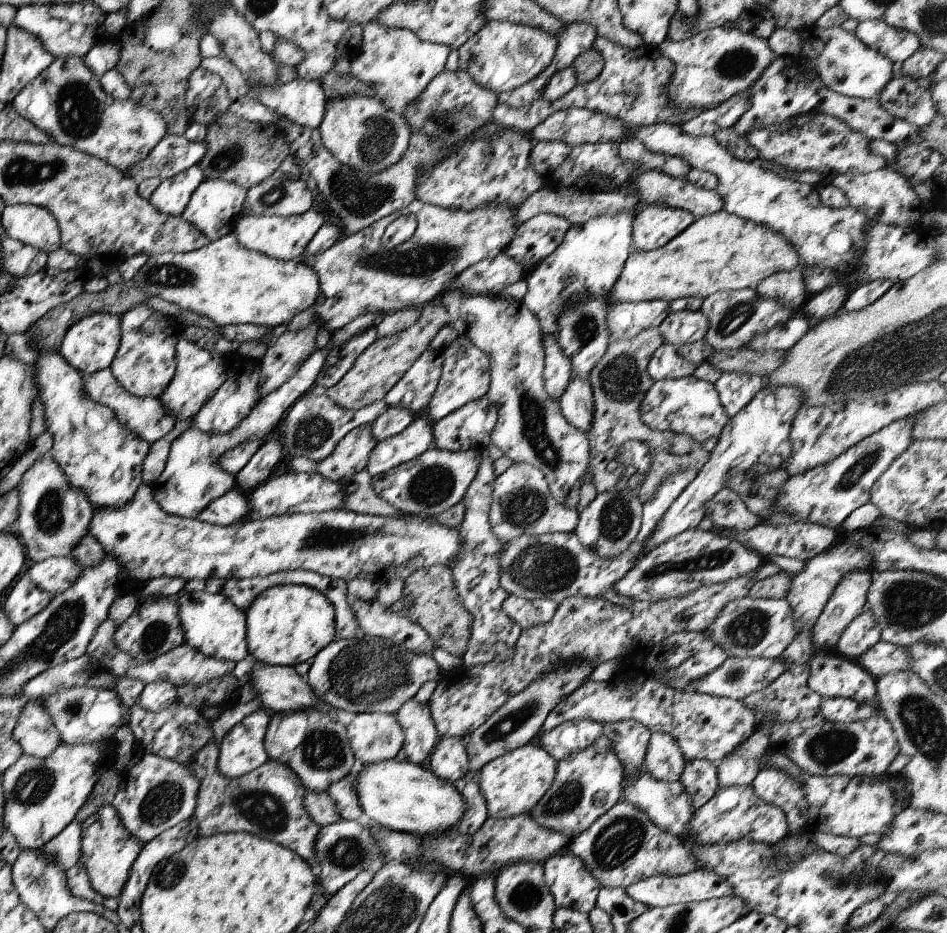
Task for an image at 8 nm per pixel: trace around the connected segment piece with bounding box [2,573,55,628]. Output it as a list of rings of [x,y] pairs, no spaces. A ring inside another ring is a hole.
[[[25,573],[10,590],[2,609],[10,624],[15,628],[30,620],[35,614],[42,612],[55,597],[52,593],[42,590]]]

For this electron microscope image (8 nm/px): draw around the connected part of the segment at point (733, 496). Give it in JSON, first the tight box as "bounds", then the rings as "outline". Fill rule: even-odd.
{"bounds":[705,486,762,532],"outline":[[[726,486],[722,487],[705,506],[705,515],[710,516],[714,527],[744,532],[762,522],[760,516],[747,509],[739,494]]]}

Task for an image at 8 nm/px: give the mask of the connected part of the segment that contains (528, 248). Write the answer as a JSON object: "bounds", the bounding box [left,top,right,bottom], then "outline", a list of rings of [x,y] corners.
{"bounds":[506,213,571,273],"outline":[[[554,213],[537,214],[517,227],[513,239],[506,248],[506,252],[523,264],[525,272],[530,273],[562,244],[571,226],[569,220]]]}

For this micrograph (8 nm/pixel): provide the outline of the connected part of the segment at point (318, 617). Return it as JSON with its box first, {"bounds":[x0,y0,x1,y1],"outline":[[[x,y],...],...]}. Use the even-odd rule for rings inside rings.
{"bounds":[245,585,335,667],"outline":[[[276,585],[252,601],[245,610],[246,636],[248,652],[256,657],[258,662],[267,665],[282,665],[295,667],[308,658],[314,658],[335,636],[335,610],[334,605],[319,590],[304,585]]]}

